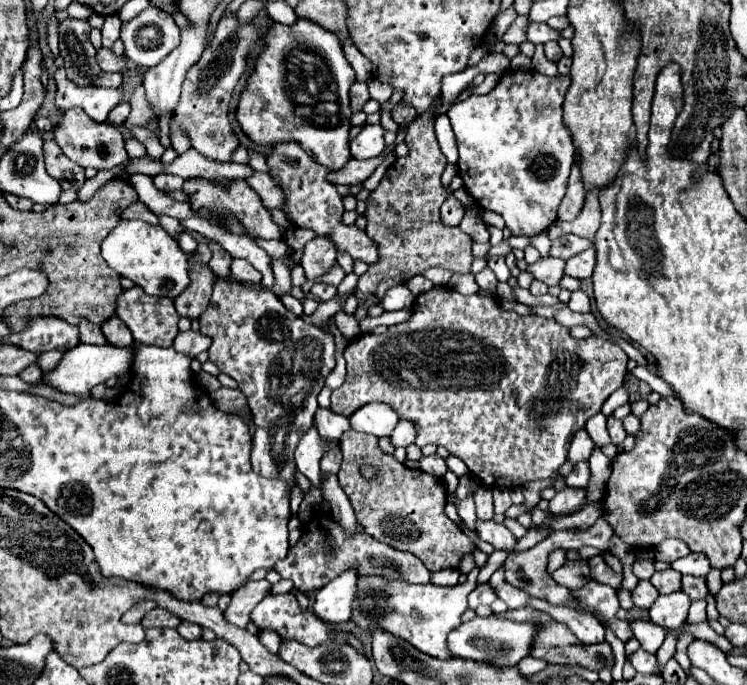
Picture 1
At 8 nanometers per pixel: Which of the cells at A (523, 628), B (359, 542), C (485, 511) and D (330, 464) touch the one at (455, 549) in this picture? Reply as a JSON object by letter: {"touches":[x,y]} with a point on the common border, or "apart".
{"A":"apart","B":{"touches":[396,548]},"C":"apart","D":{"touches":[341,456]}}

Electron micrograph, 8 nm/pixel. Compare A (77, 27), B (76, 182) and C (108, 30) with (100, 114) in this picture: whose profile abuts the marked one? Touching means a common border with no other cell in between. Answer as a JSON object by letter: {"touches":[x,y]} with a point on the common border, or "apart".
{"A":{"touches":[74,81]},"B":"apart","C":"apart"}

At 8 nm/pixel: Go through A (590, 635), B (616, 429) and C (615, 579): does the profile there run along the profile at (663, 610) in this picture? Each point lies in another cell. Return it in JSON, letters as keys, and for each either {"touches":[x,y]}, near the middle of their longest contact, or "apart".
{"A":"apart","B":"apart","C":"apart"}

